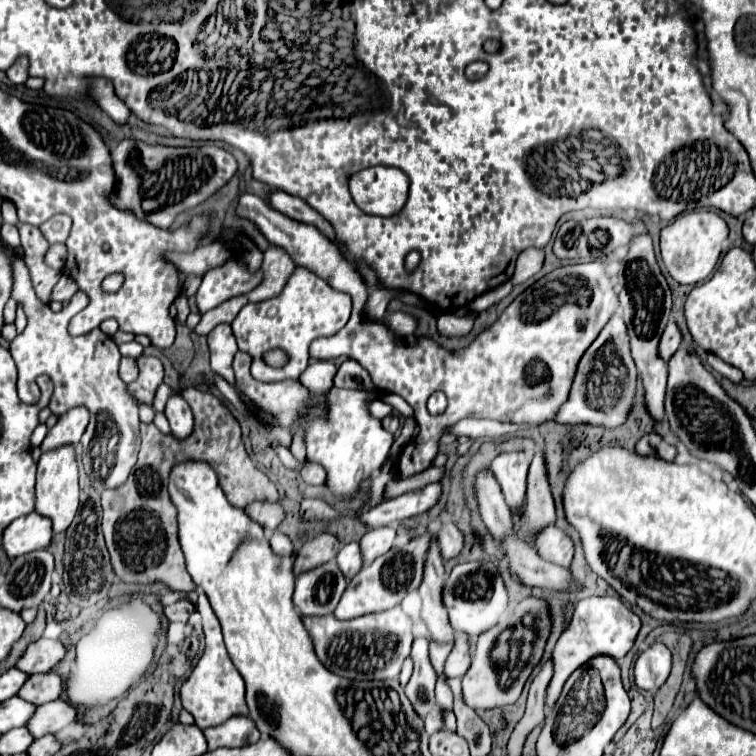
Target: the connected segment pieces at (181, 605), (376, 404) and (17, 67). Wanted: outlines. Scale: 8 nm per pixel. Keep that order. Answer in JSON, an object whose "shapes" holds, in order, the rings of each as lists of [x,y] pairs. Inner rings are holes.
{"shapes":[[[[181,599],[181,601],[165,607],[165,615],[167,615],[169,621],[187,623],[187,613],[195,613],[195,605],[191,601],[187,601],[187,599]]],[[[381,399],[369,401],[369,403],[367,403],[367,409],[369,409],[369,413],[371,413],[375,419],[383,419],[383,417],[387,417],[387,415],[393,411],[393,407],[387,405],[387,403],[381,401]]],[[[15,63],[13,67],[7,69],[7,77],[9,77],[15,85],[25,83],[27,77],[29,77],[29,73],[27,73],[27,65],[25,65],[25,63]]]]}

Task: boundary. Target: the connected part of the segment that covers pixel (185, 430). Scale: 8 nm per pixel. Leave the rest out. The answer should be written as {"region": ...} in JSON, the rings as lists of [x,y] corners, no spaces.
{"region":[[[171,393],[165,405],[165,415],[169,419],[171,425],[171,433],[177,439],[183,439],[189,435],[191,427],[193,427],[193,415],[191,409],[187,405],[187,401],[181,397],[181,393]]]}

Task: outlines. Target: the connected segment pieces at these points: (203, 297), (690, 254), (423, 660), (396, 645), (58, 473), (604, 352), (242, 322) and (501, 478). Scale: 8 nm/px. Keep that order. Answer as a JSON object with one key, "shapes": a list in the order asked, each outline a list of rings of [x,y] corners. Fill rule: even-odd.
{"shapes":[[[[233,259],[233,263],[225,263],[225,267],[217,267],[203,277],[197,291],[197,307],[199,311],[209,311],[233,295],[249,293],[259,281],[261,271],[251,275],[241,261]]],[[[701,209],[677,215],[669,225],[661,229],[661,259],[665,269],[681,285],[697,285],[705,281],[719,261],[727,235],[727,223],[715,211]]],[[[425,637],[413,641],[411,657],[413,657],[415,669],[413,669],[413,675],[411,675],[409,683],[405,685],[405,695],[407,695],[415,713],[421,719],[425,719],[425,715],[435,707],[433,689],[435,689],[435,683],[437,683],[437,675],[435,675],[431,663],[429,663],[427,649],[429,649],[429,643],[427,643]]],[[[401,607],[351,621],[339,621],[335,615],[301,617],[301,621],[313,641],[317,659],[331,673],[345,679],[395,679],[411,651],[413,621],[401,611]]],[[[61,445],[53,451],[45,451],[37,463],[37,503],[35,511],[53,521],[55,533],[65,533],[71,525],[79,507],[79,485],[77,485],[77,461],[75,445]]],[[[615,313],[609,323],[603,327],[599,337],[581,357],[569,401],[561,407],[555,421],[559,423],[593,423],[603,427],[619,427],[631,407],[631,399],[635,393],[635,379],[637,369],[629,353],[629,337],[623,317]]],[[[295,268],[289,283],[275,299],[261,303],[247,303],[233,319],[231,329],[237,339],[239,351],[253,357],[251,375],[257,381],[282,381],[299,379],[309,365],[309,345],[321,335],[337,333],[349,321],[352,309],[351,297],[333,288],[320,277],[305,269]],[[273,349],[283,349],[289,361],[283,367],[269,367],[263,357]]],[[[525,451],[499,453],[491,461],[491,471],[501,485],[505,501],[509,503],[511,511],[515,511],[521,505],[521,499],[525,499],[527,469],[529,469],[529,457],[525,455]]]]}

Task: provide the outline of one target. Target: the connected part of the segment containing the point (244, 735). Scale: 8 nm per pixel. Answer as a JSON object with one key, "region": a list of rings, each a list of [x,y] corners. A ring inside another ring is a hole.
{"region":[[[235,715],[221,727],[213,727],[204,731],[208,751],[215,751],[217,747],[241,747],[247,743],[255,743],[259,739],[259,729],[255,727],[253,719],[245,715]]]}

